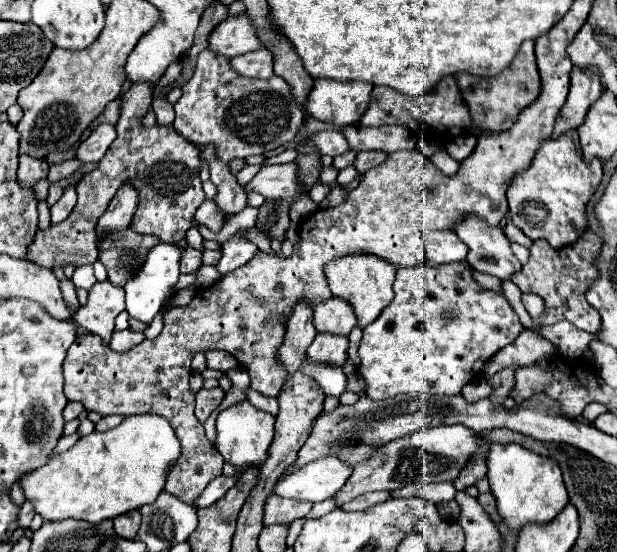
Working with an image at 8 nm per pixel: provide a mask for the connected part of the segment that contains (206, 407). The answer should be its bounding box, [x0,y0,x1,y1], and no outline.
[195,388,225,422]

